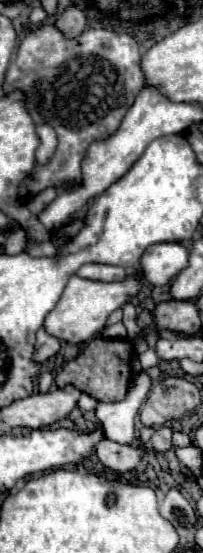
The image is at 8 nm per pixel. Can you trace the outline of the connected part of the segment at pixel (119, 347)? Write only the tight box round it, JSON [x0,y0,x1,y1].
[56,336,134,402]

